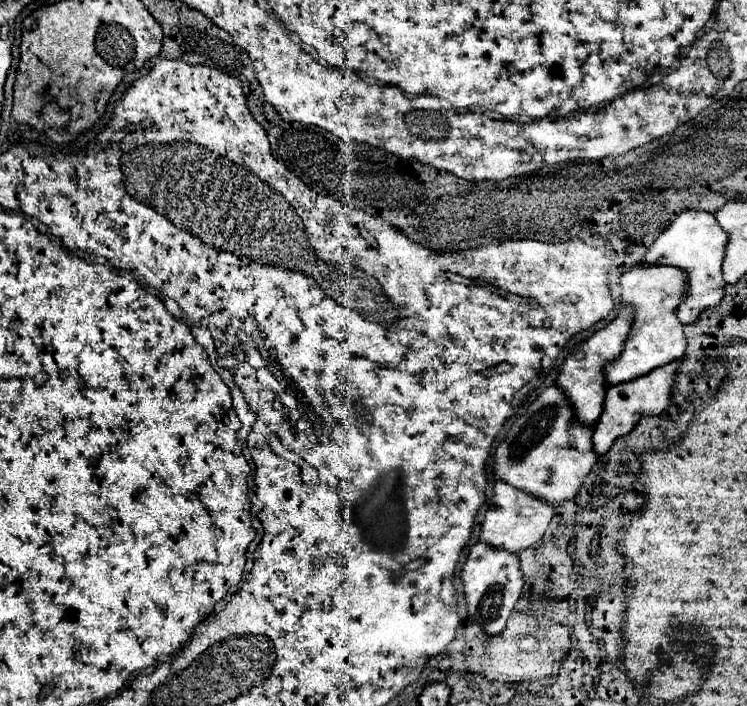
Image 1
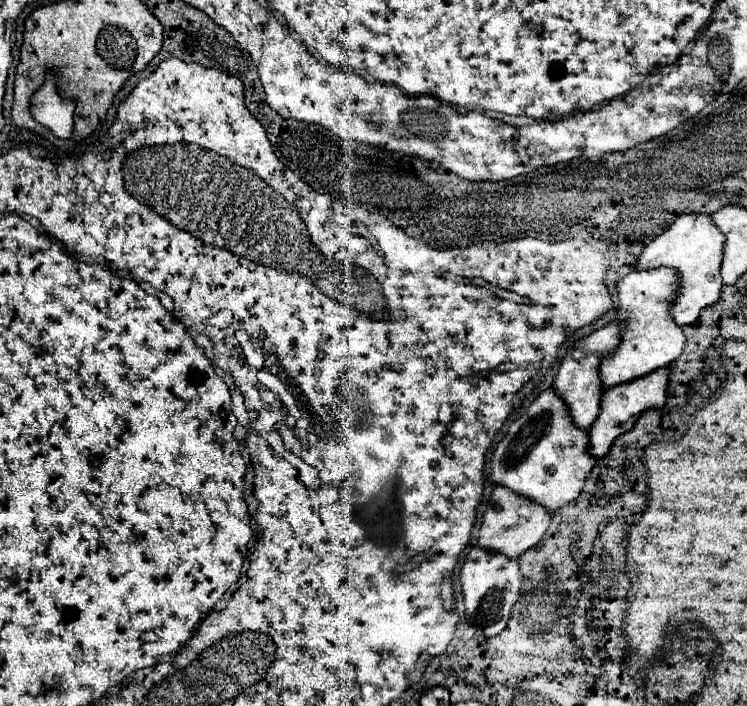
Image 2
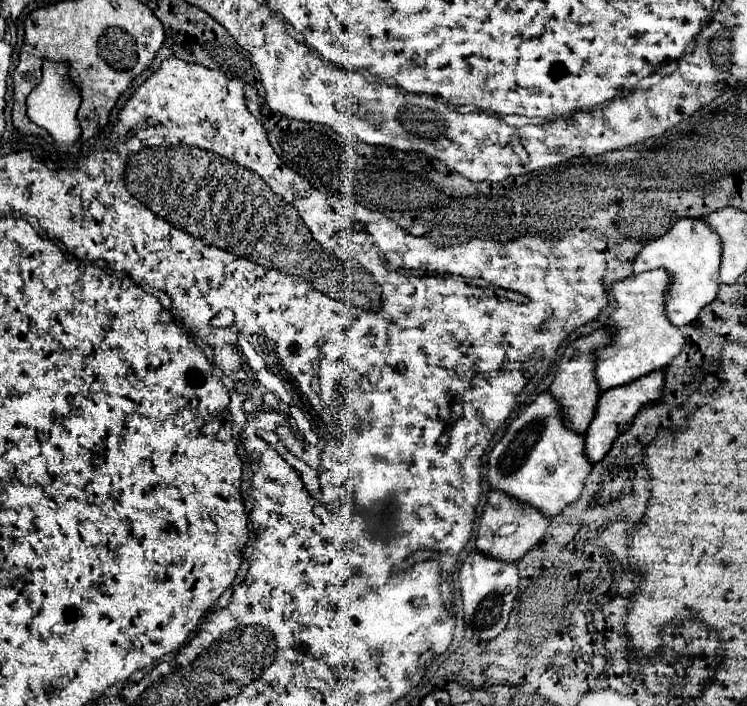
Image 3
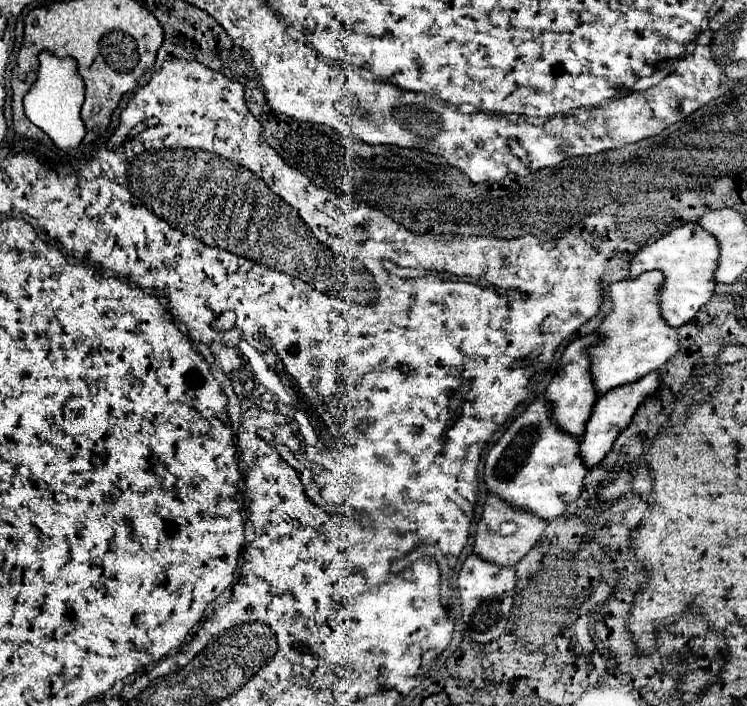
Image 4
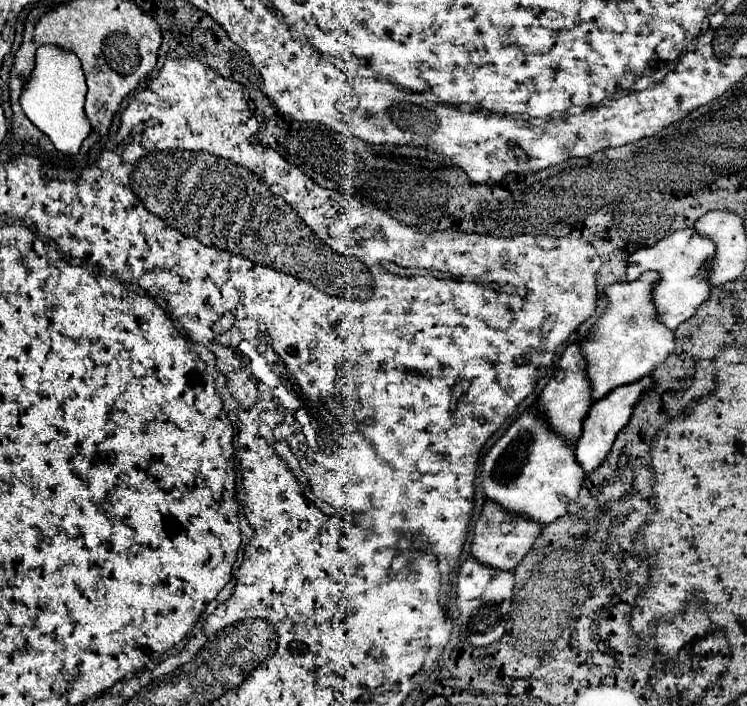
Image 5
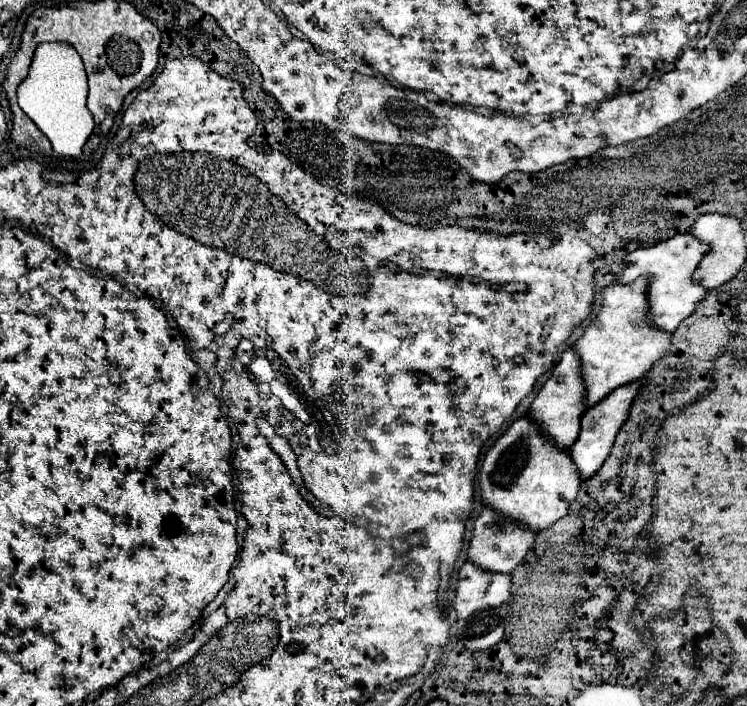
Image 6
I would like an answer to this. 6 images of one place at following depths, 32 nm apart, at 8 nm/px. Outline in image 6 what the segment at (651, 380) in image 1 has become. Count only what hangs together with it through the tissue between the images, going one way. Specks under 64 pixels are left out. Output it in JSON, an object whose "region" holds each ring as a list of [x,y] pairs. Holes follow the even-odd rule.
{"region":[[[632,382],[632,384],[624,384],[620,388],[616,388],[610,396],[606,396],[600,404],[588,408],[584,414],[582,414],[582,422],[580,422],[580,436],[576,438],[576,442],[570,446],[570,458],[572,462],[576,464],[578,468],[578,474],[582,480],[588,480],[592,478],[604,464],[604,460],[608,458],[610,450],[612,450],[612,444],[614,444],[614,438],[620,430],[620,426],[626,422],[628,418],[628,410],[630,410],[630,404],[636,396],[640,388],[640,382]]]}

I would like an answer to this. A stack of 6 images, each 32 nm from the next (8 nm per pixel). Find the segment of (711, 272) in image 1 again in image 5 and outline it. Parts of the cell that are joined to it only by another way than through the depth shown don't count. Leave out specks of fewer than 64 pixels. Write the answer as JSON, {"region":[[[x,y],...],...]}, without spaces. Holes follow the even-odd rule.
{"region":[[[694,228],[678,230],[678,232],[662,238],[654,246],[632,252],[626,258],[628,268],[626,268],[624,282],[636,280],[644,272],[658,272],[660,280],[654,284],[654,292],[652,292],[652,300],[656,304],[656,314],[658,314],[658,320],[666,328],[676,330],[680,326],[680,322],[688,320],[710,294],[710,286],[708,286],[706,274],[704,274],[704,264],[712,256],[714,256],[714,244],[708,238],[698,236],[694,232]]]}

